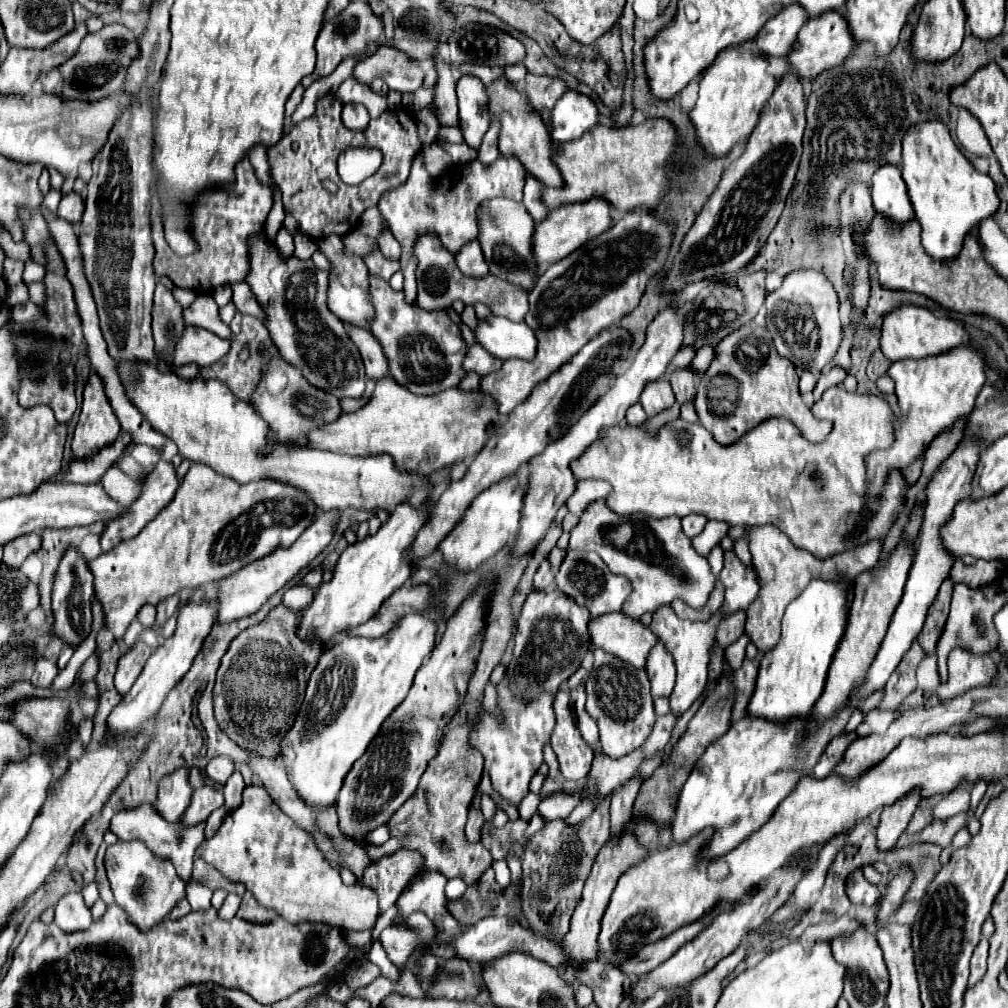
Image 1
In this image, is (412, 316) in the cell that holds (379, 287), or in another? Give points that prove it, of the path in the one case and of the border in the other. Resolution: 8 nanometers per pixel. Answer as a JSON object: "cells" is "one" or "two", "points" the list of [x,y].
{"cells":"one","points":[[394,299]]}

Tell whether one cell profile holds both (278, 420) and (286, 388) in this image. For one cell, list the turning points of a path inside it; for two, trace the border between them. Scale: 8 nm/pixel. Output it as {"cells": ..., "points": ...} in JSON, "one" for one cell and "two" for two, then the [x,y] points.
{"cells":"one","points":[[278,405]]}

